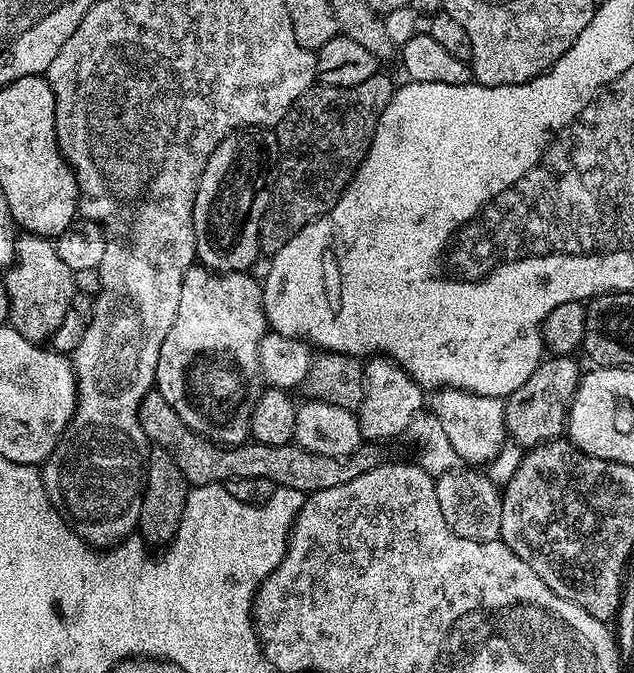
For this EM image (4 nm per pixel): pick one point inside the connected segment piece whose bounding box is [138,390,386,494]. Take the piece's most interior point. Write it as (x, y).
(202, 462)

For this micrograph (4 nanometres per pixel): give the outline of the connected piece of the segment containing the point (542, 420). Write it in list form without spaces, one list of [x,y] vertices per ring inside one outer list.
[[[553,355],[545,359],[534,370],[534,374],[522,386],[518,386],[518,390],[514,390],[506,397],[504,421],[509,441],[527,450],[565,435],[568,410],[582,375],[582,368],[579,368],[572,359],[571,355]]]

